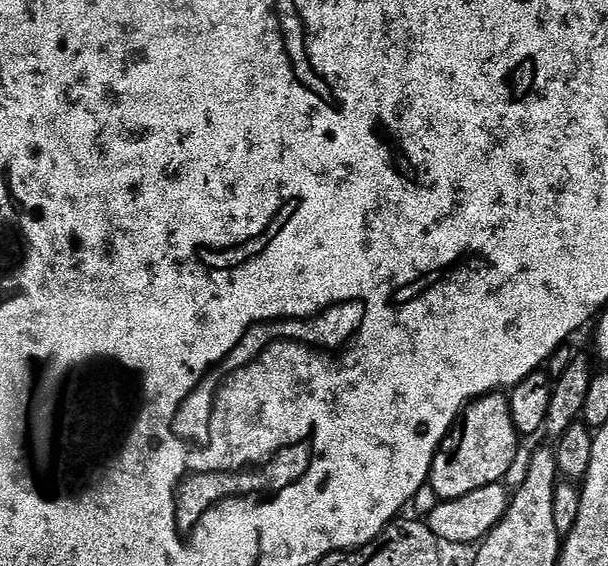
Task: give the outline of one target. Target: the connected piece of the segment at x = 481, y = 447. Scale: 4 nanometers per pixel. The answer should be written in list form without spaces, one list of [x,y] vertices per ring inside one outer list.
[[[502,392],[486,393],[471,402],[461,414],[461,420],[447,434],[441,443],[437,455],[433,459],[429,483],[436,491],[440,501],[452,501],[461,495],[469,495],[469,491],[477,491],[486,485],[498,485],[504,480],[503,476],[515,465],[515,456],[519,453],[521,434],[515,429],[511,402]]]

